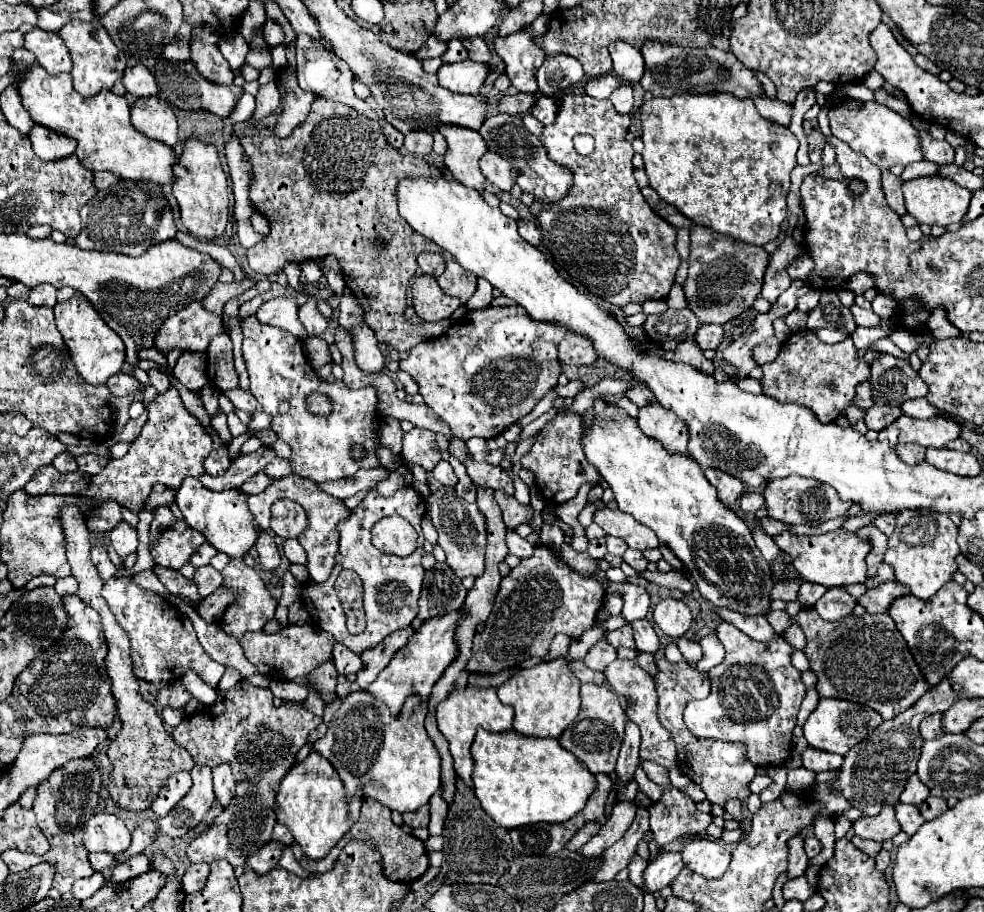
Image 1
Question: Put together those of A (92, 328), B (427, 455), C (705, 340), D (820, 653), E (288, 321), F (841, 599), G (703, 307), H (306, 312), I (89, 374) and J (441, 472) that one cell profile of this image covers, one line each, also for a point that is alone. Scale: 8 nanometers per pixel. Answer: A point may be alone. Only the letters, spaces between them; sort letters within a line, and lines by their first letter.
A I
B
C
D
E
F
G
H
J

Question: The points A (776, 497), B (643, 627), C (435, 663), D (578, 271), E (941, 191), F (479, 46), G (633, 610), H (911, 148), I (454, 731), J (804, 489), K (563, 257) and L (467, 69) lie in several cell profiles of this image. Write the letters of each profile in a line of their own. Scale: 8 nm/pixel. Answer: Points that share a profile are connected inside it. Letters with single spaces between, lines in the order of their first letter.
A J
B
C
D K
E
F
G
H
I
L

